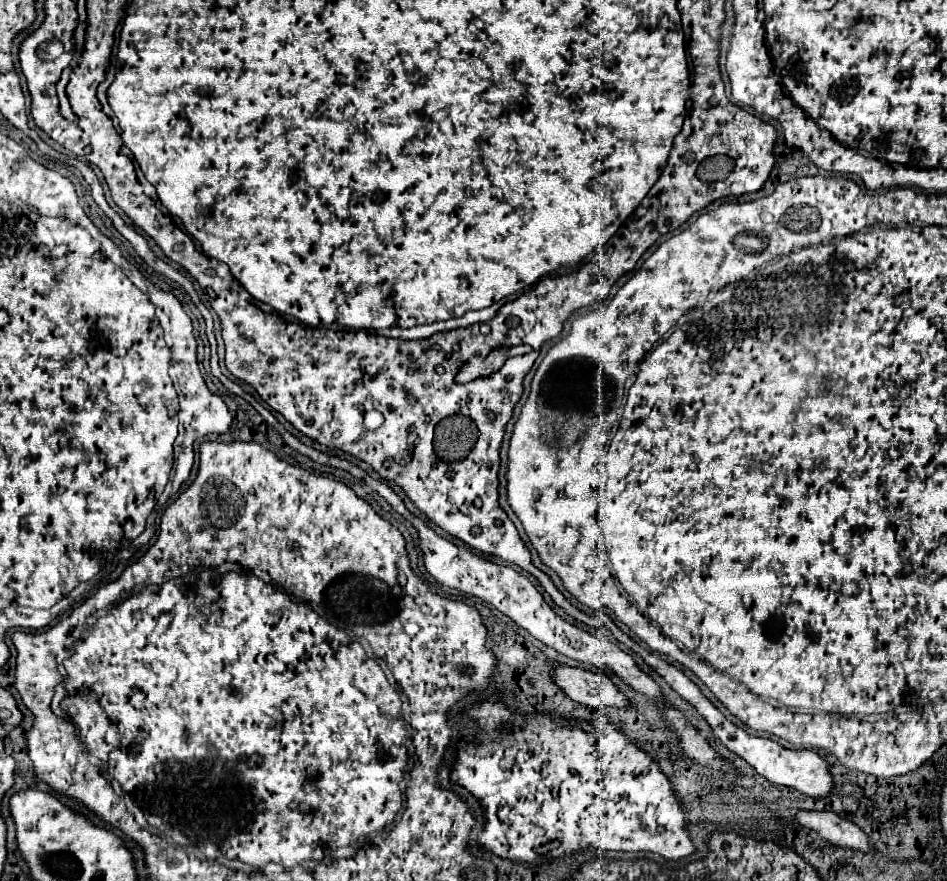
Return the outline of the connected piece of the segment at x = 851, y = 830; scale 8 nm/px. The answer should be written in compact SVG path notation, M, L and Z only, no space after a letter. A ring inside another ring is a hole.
M798 812L796 822L818 832L824 840L840 848L852 848L860 852L874 852L868 836L854 824L834 812Z

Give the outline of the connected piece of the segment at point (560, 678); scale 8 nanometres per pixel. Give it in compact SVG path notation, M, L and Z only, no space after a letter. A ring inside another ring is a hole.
M558 666L554 670L554 680L566 692L566 696L590 708L630 706L628 698L614 686L614 682L604 672L590 672L582 668Z

